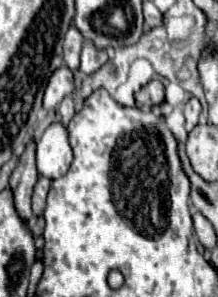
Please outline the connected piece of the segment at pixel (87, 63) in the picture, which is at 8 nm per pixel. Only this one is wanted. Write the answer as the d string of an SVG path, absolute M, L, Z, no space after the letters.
M84 43L84 49L82 49L82 65L80 65L80 71L84 71L86 75L92 75L96 69L100 69L104 63L108 61L108 55L106 51L102 49L96 49L92 43Z

